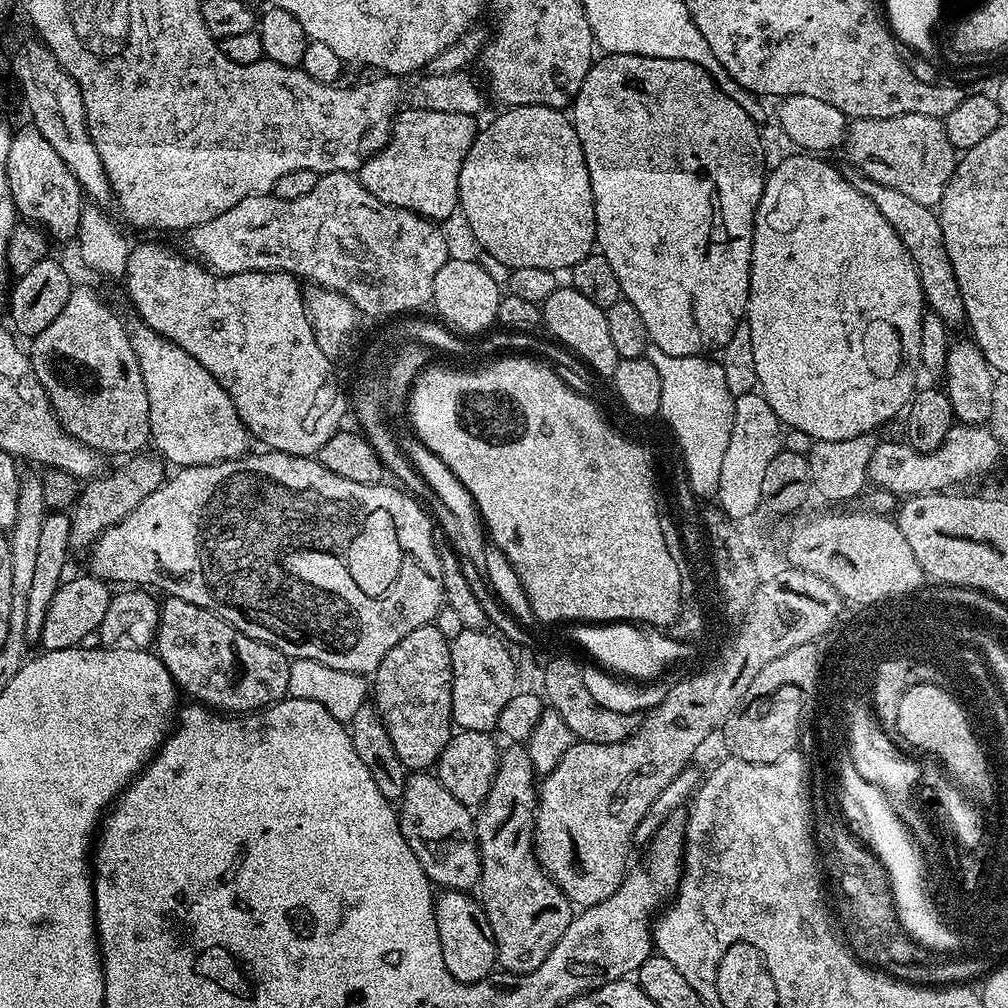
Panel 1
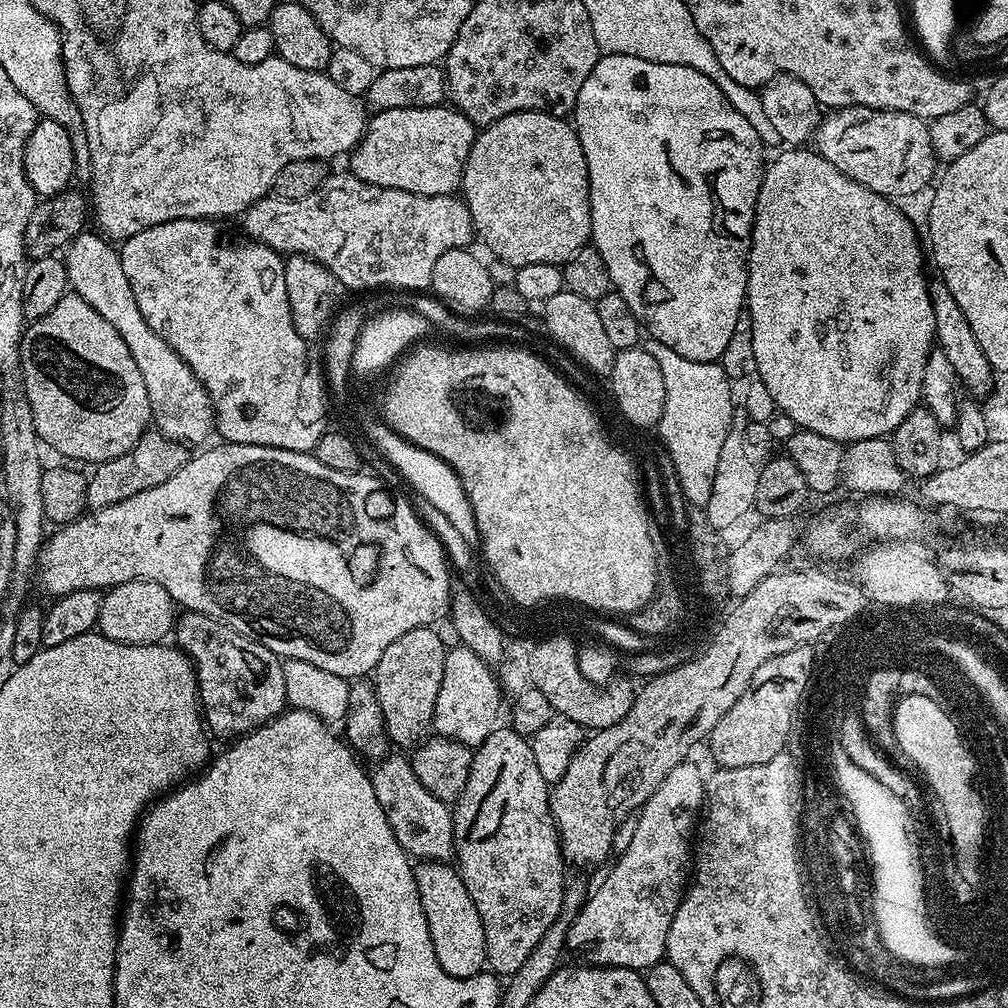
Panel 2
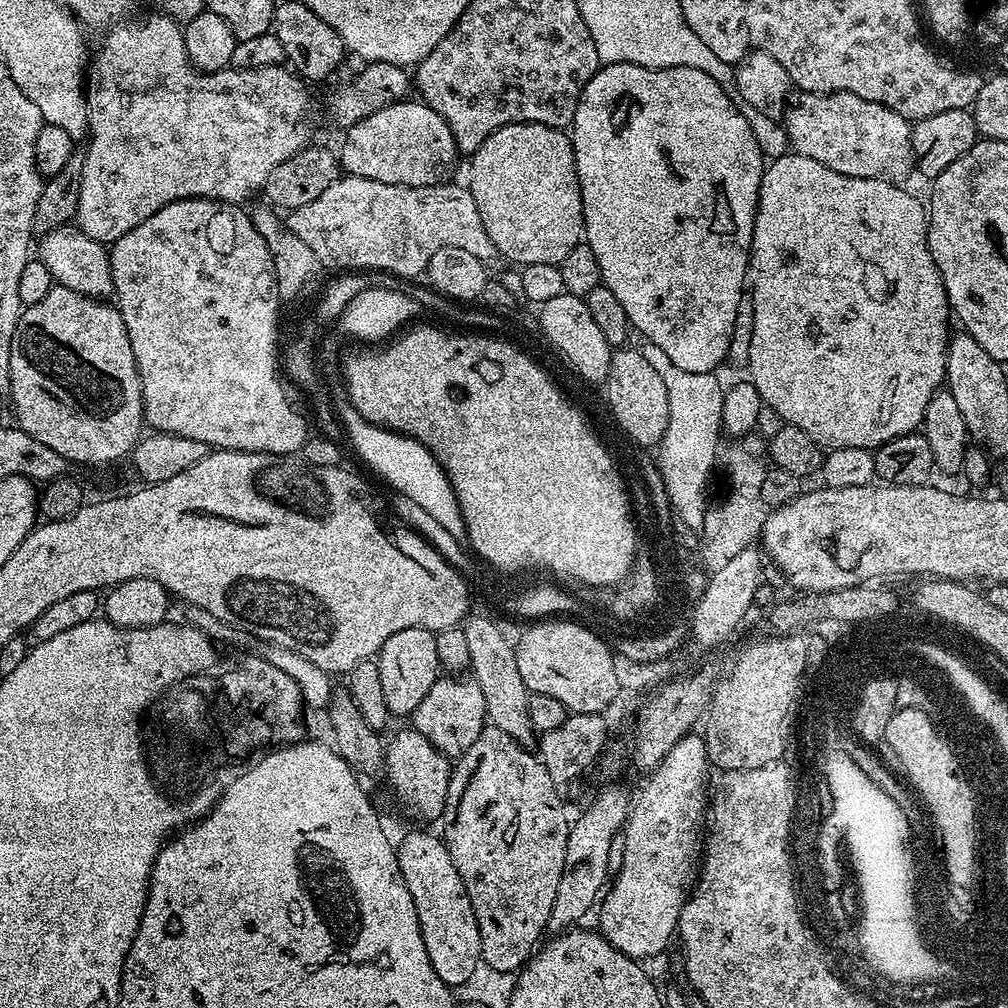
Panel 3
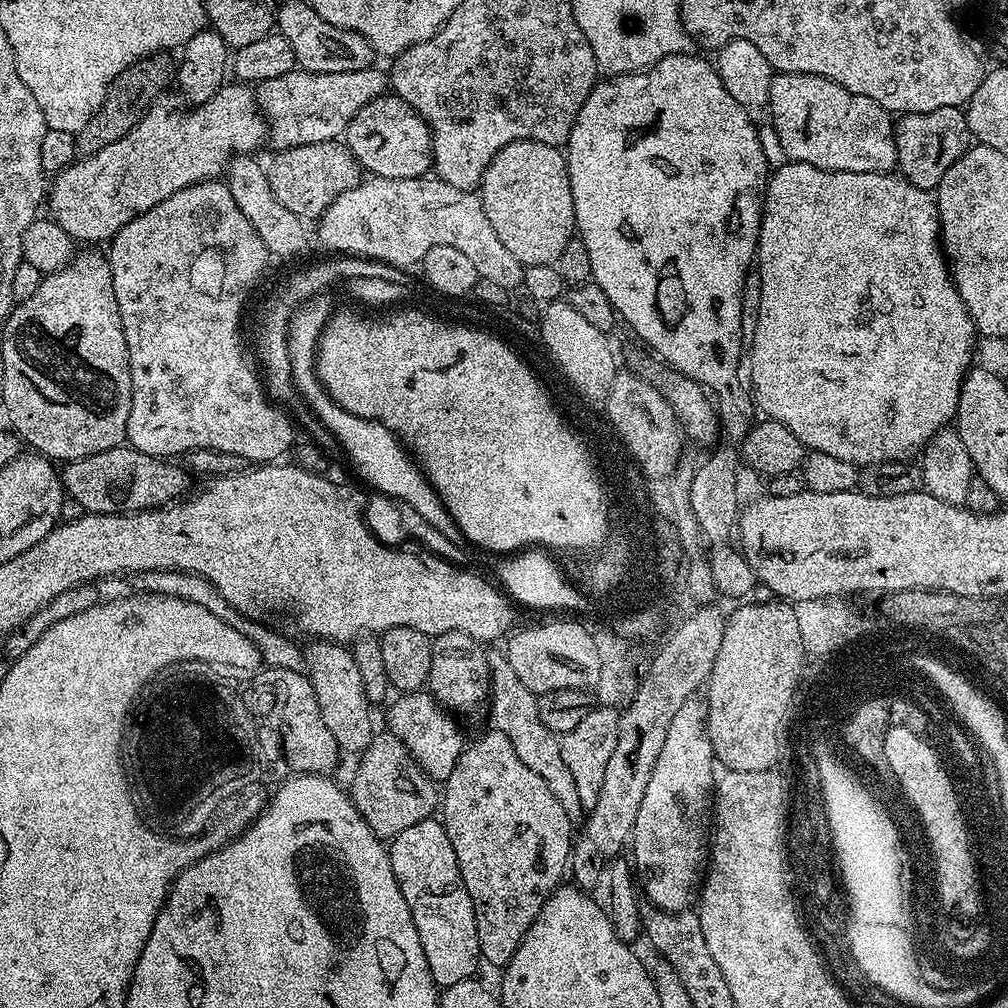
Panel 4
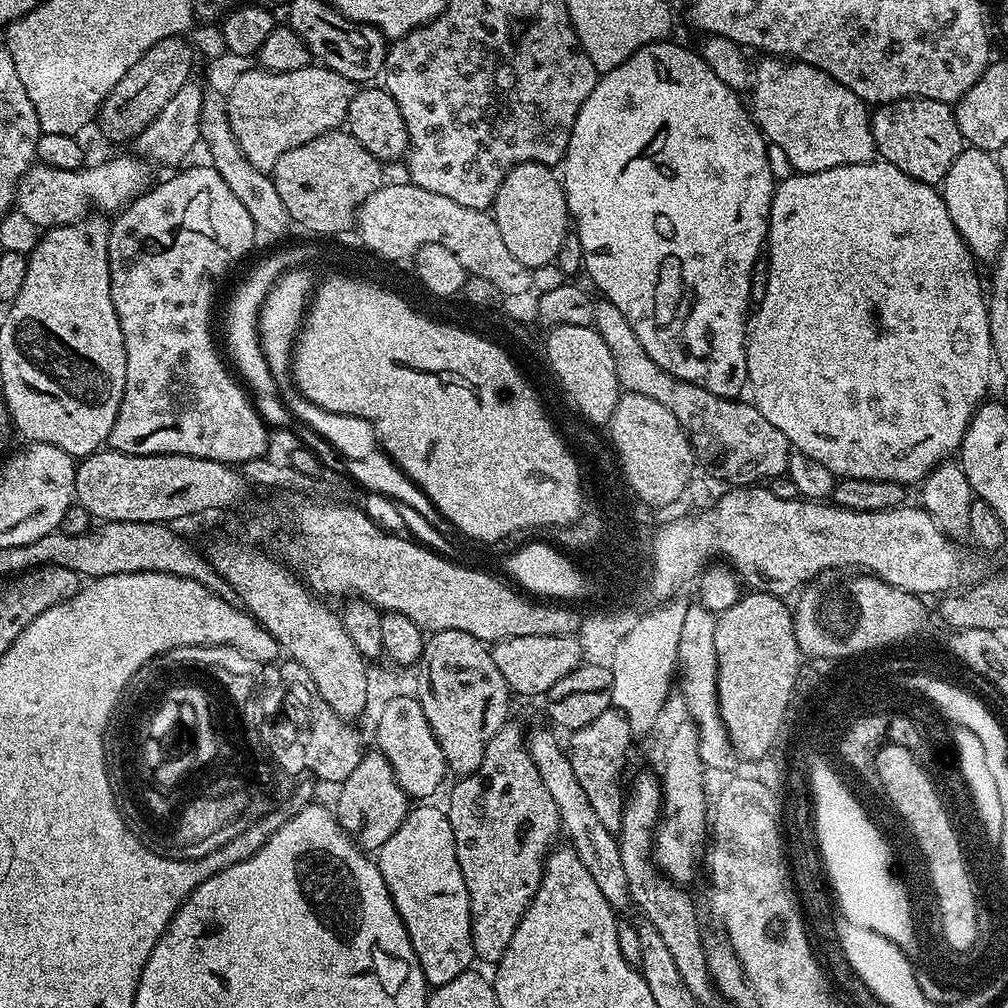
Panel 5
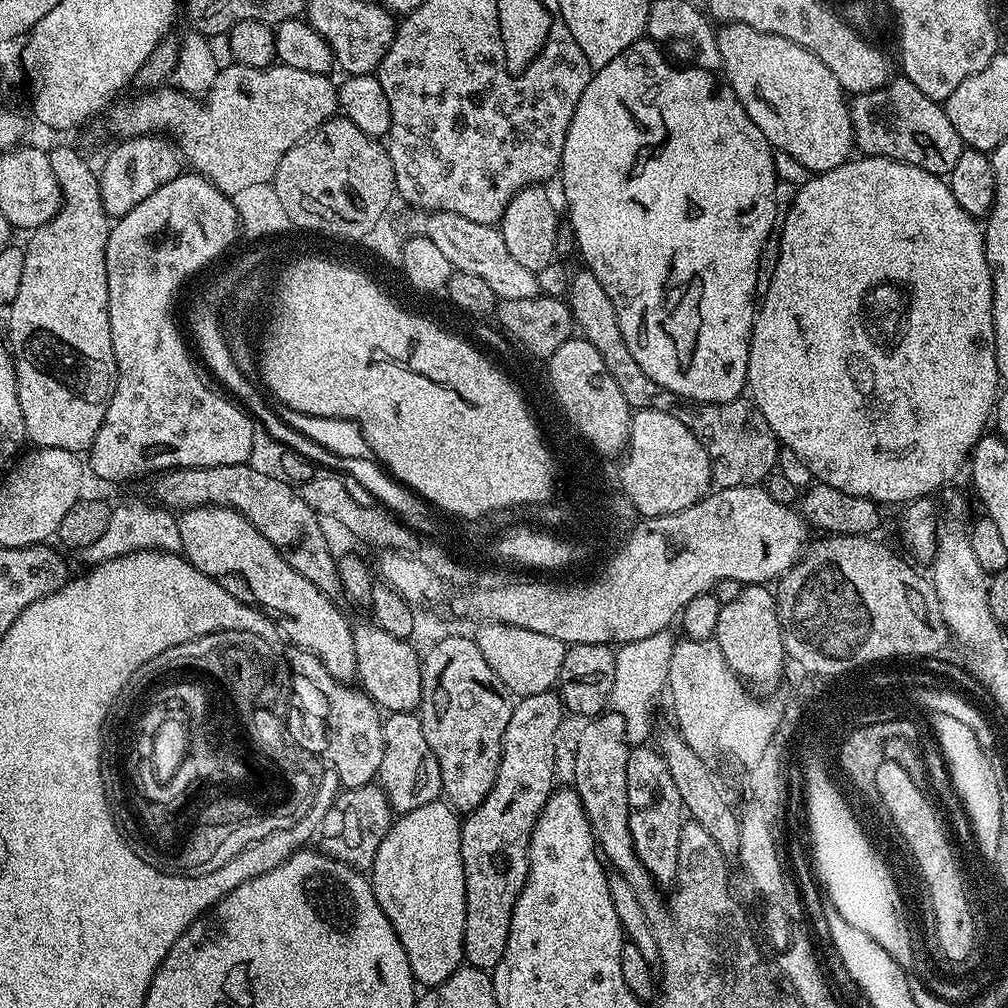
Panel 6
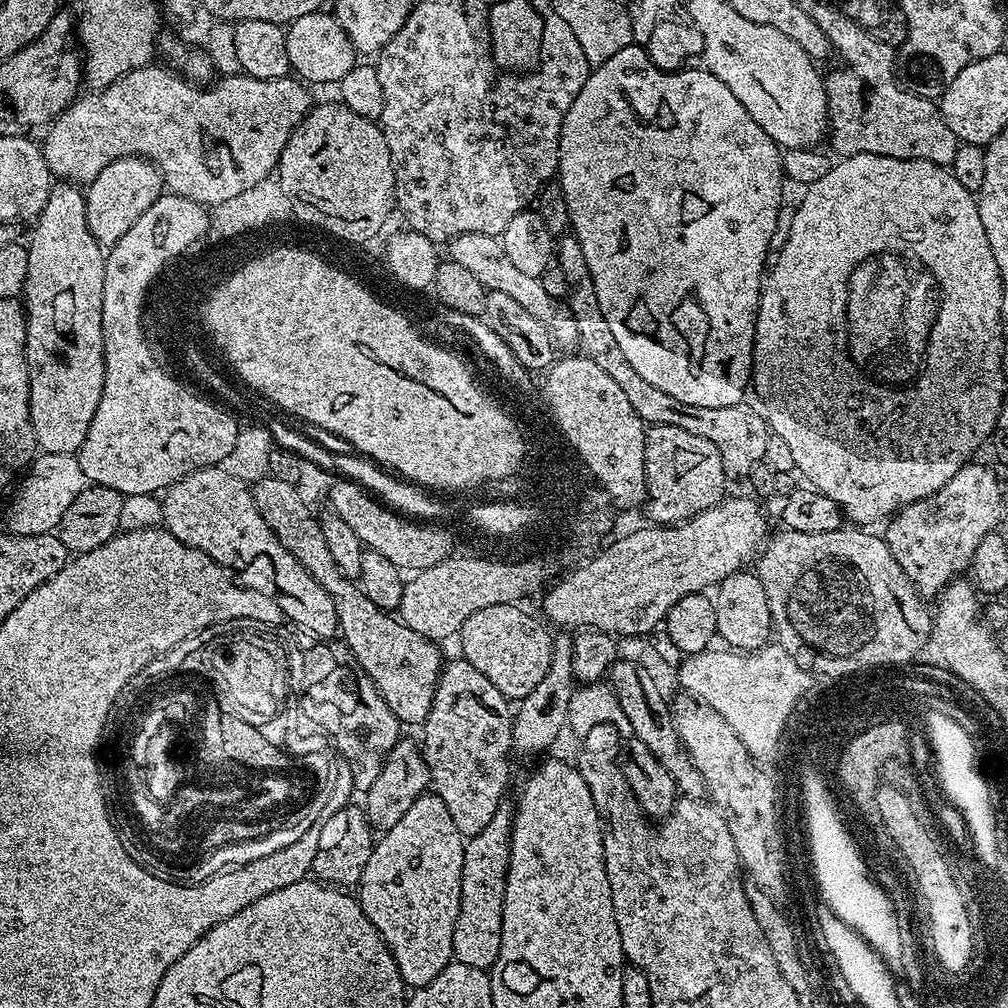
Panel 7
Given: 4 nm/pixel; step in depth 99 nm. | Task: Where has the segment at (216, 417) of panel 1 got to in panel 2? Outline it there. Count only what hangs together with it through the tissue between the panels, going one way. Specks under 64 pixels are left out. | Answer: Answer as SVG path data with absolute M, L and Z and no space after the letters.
M85 230L74 237L63 253L69 289L80 296L82 302L94 306L94 310L98 310L98 314L102 314L102 318L106 318L106 322L110 322L110 326L122 334L122 342L126 342L134 363L142 373L142 382L146 382L155 431L185 446L203 445L203 440L214 432L211 396L183 358L161 336L154 334L154 330L150 330L142 318L138 302L134 302L134 290L130 290L130 281L122 271L119 251L103 235L91 231Z

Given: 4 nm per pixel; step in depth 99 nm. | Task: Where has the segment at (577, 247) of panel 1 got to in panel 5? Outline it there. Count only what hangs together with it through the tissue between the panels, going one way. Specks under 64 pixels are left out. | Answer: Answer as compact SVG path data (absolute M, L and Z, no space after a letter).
M526 162L514 166L506 174L502 186L498 186L496 201L490 209L490 215L495 218L502 242L506 242L510 254L530 269L553 263L562 238L570 231L564 185L561 177L552 172L555 171L547 164Z

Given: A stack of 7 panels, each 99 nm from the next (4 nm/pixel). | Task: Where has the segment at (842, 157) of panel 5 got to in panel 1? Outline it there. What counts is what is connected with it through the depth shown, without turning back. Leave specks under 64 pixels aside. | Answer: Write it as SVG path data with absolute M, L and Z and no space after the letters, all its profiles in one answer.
M902 114L885 120L852 120L846 137L848 161L862 174L891 186L909 198L932 208L939 205L942 194L956 169L958 149L946 138L944 121L926 114Z

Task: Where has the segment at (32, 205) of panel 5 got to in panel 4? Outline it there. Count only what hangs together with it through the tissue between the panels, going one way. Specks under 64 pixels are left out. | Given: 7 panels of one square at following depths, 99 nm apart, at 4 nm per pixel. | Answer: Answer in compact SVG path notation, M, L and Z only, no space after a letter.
M228 82L220 91L214 94L214 98L210 98L204 104L197 104L189 107L189 112L183 112L180 108L158 108L152 106L140 117L137 124L129 130L124 137L121 137L116 142L106 145L104 149L98 151L92 157L77 159L75 162L68 165L62 172L55 173L53 182L46 192L46 208L49 208L51 219L55 220L58 226L62 226L62 230L66 230L66 234L70 234L73 241L89 240L89 245L96 246L99 240L103 242L111 241L112 237L118 234L118 230L122 230L122 226L126 226L126 222L130 222L134 218L138 218L146 210L150 210L154 206L158 206L158 202L162 202L166 198L170 198L170 194L178 194L178 190L182 190L191 184L197 184L203 180L215 180L223 177L227 173L230 161L237 154L252 154L257 150L256 147L260 143L265 143L266 137L269 135L270 128L266 123L265 117L260 111L260 105L257 104L253 89L244 82Z

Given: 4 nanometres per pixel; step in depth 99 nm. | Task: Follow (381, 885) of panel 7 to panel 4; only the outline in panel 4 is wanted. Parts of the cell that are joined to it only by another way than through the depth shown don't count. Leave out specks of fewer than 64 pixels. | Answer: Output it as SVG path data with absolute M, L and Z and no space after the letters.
M429 818L402 830L402 834L391 837L388 857L394 878L398 878L402 898L406 898L406 906L410 906L410 918L414 918L414 930L418 930L418 942L422 942L422 954L426 954L437 989L443 990L454 986L454 982L473 979L477 975L476 967L482 964L474 906L470 902L466 882L462 882L458 858L454 854L454 846L450 846L443 823L439 819Z

